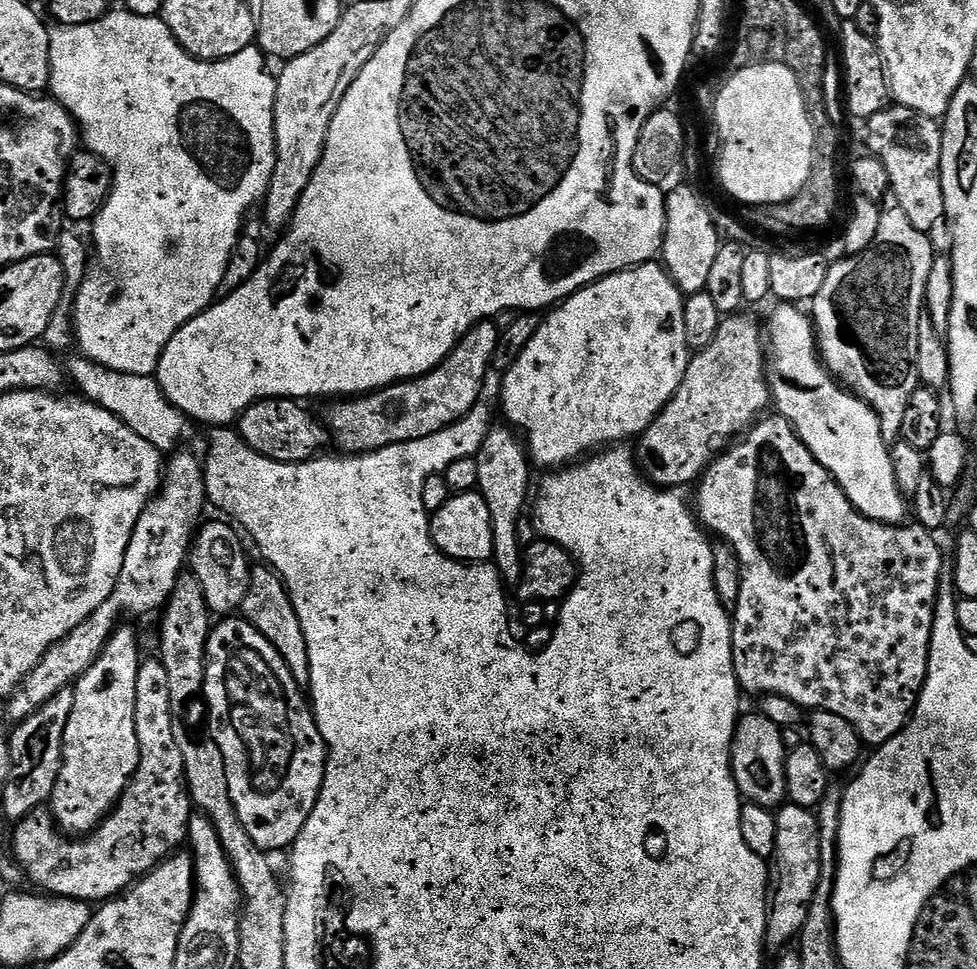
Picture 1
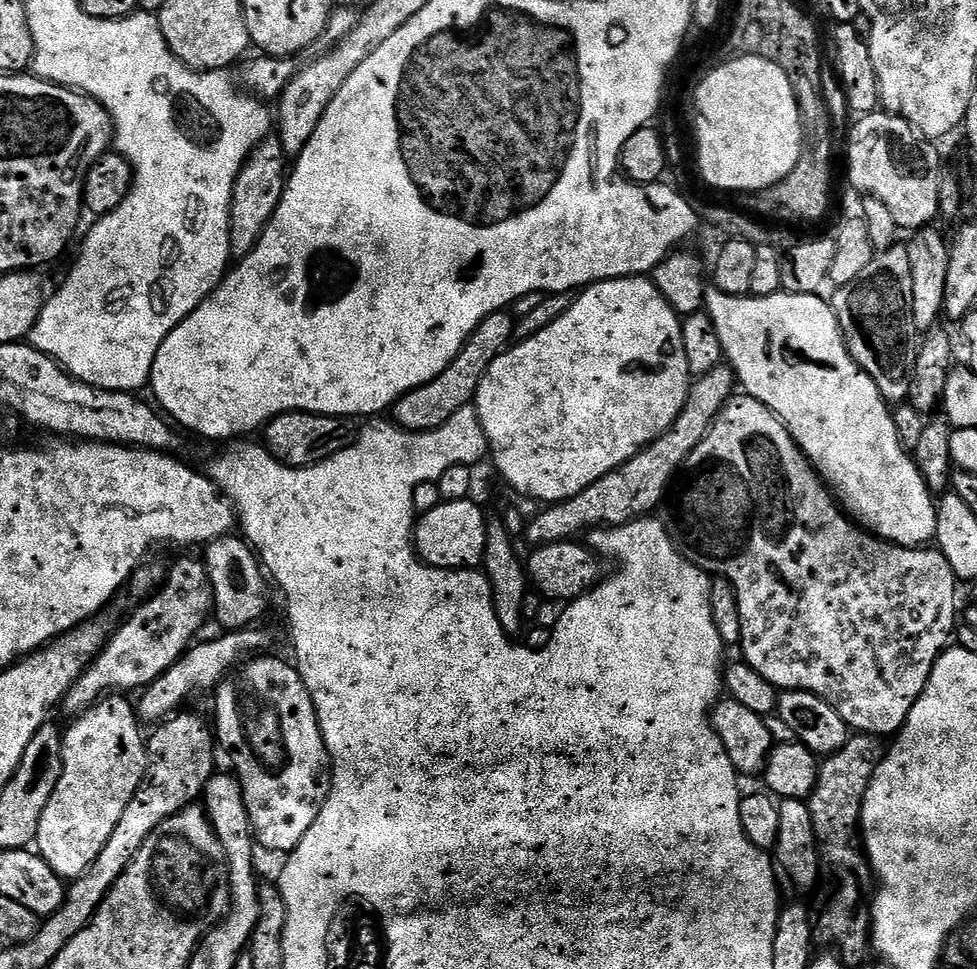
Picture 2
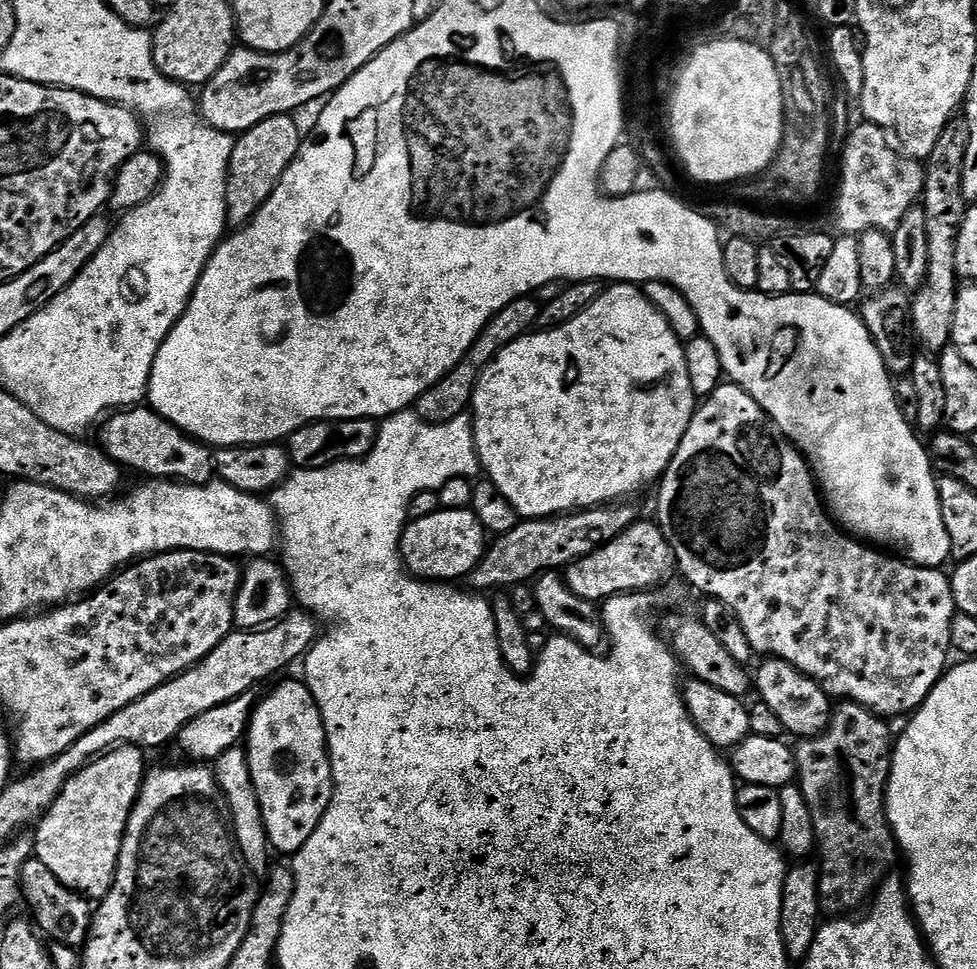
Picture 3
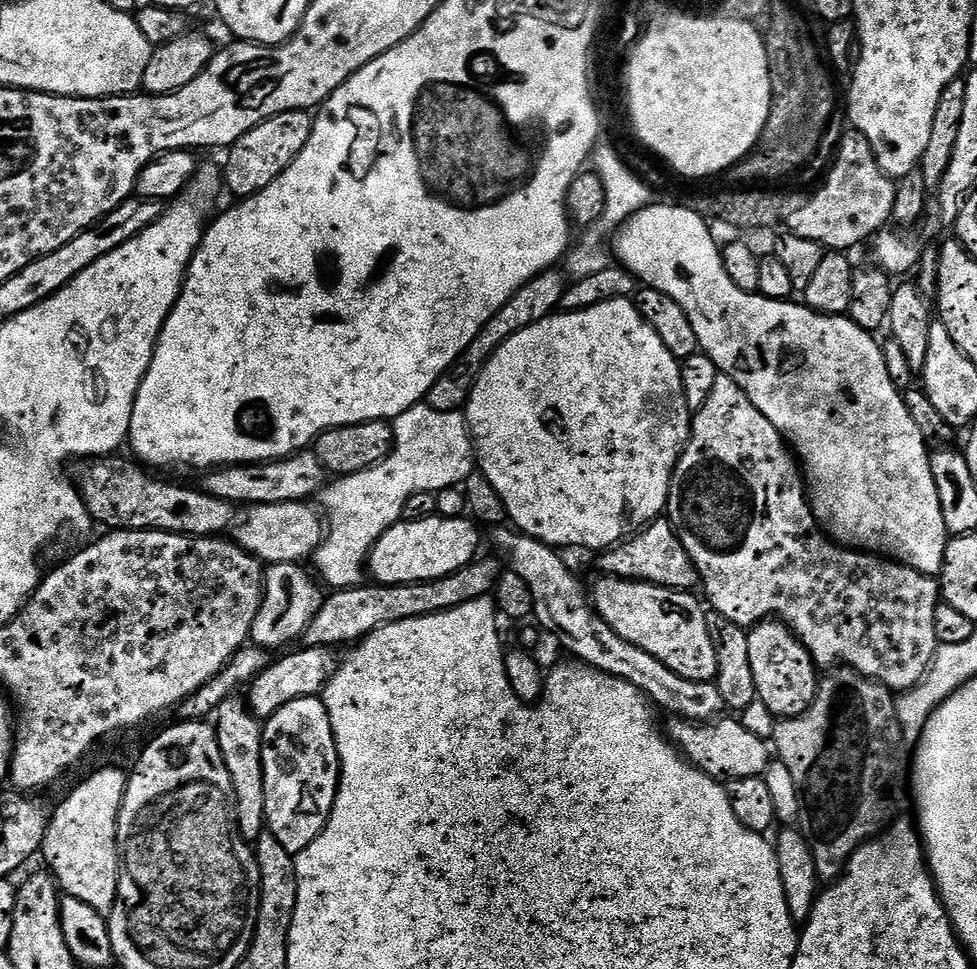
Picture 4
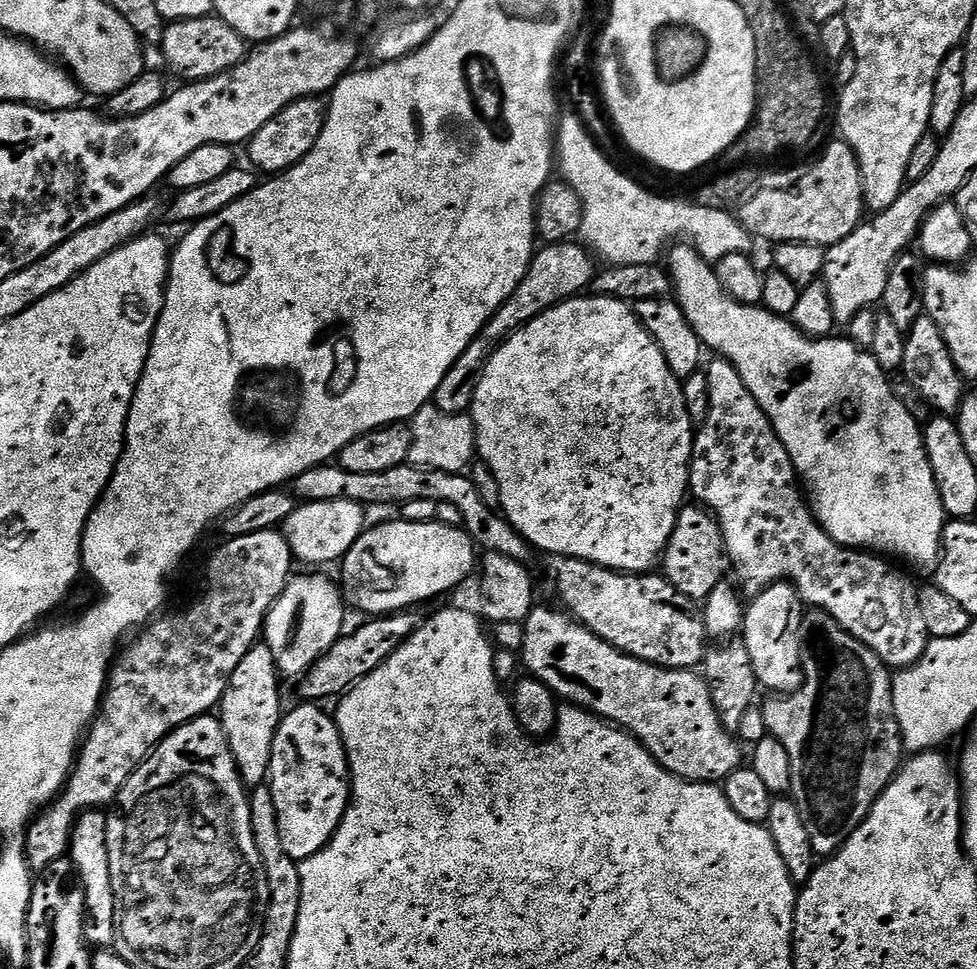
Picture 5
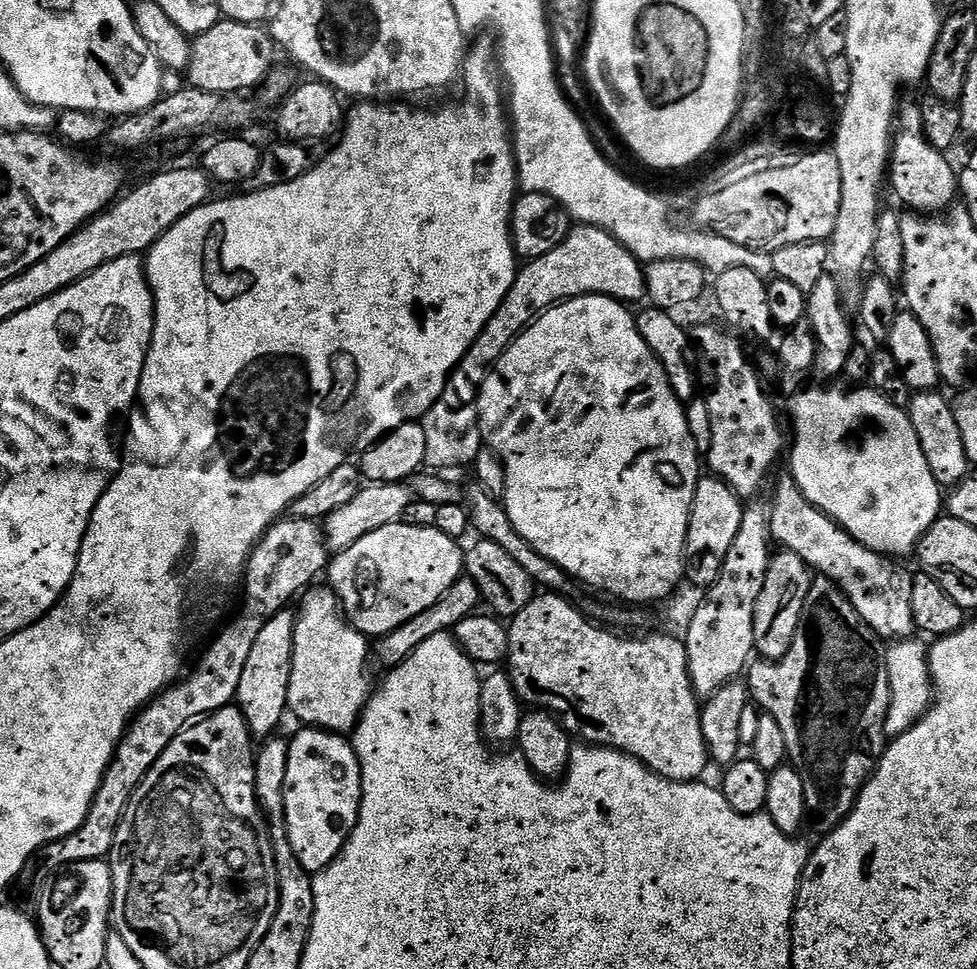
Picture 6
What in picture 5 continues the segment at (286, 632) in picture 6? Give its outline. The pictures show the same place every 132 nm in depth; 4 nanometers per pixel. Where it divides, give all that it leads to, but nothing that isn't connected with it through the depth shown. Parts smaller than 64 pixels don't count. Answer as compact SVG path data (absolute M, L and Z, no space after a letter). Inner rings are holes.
M257 642L246 658L238 662L238 670L228 683L228 689L218 705L218 719L224 728L240 779L255 790L268 780L268 767L274 746L274 734L282 719L280 708L281 677L276 671L276 659L267 643Z

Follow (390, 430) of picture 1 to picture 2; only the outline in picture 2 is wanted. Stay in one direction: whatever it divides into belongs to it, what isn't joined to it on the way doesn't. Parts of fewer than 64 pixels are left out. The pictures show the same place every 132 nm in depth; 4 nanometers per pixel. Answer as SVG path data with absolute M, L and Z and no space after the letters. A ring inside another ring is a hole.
M511 311L495 312L487 316L465 342L463 350L456 355L456 361L448 369L430 383L407 392L392 405L391 419L408 432L432 432L450 422L458 410L469 407L475 401L478 386L486 370L490 370L490 362L494 362L494 358L498 358L513 343L515 334L516 320Z

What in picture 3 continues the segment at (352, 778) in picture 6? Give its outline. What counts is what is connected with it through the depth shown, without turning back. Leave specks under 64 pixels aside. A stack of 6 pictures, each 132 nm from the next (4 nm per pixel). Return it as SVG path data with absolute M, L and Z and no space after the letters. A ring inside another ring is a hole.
M299 679L283 680L279 681L281 684L265 700L261 699L252 709L246 751L250 774L254 778L254 790L262 806L262 818L266 822L268 843L275 851L277 848L280 852L294 854L304 845L306 838L314 834L332 801L332 759L328 753L324 719L308 685Z

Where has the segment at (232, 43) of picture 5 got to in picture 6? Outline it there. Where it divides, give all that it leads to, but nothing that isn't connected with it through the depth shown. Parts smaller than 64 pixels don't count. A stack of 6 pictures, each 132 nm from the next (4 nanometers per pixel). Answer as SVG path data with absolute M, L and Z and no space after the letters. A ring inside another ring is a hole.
M221 18L217 24L210 26L210 30L198 34L192 40L192 61L186 80L191 87L206 90L210 94L248 94L251 88L259 89L273 68L277 67L276 52L278 45L267 27Z

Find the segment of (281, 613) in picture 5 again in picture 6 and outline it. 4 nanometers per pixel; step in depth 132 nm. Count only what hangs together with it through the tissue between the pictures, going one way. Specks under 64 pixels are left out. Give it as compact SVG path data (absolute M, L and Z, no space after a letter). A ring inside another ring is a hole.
M320 587L307 589L299 601L288 687L288 712L296 715L301 725L348 734L355 729L364 707L368 705L370 640L338 614L338 601L331 587Z

